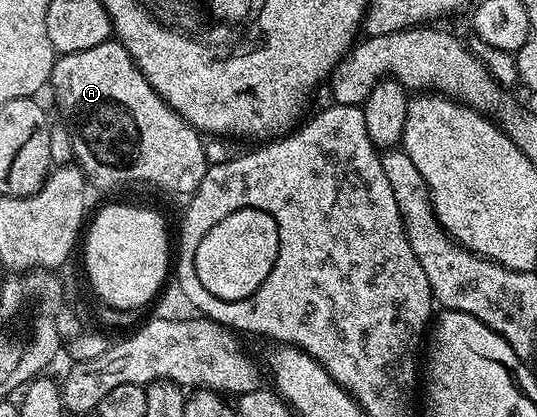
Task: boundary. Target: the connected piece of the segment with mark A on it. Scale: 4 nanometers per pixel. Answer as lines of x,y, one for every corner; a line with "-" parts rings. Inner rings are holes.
112,38
101,42
101,46
92,46
90,50
77,50
76,52
64,52
58,57
51,71
49,88
55,91
55,100
59,103
59,108
63,111
62,118
66,126
70,129
72,136
72,146
75,151
74,163
82,168
83,175
87,177
92,185
95,184
99,188
123,188
126,184
152,184
155,188
164,188
167,192
172,192
175,196
183,196
182,198
190,198
197,190
197,186
201,186
201,178
205,178
209,167
209,159
207,160
207,148
203,145
204,137
199,129
194,128
188,120
183,119
159,96
157,90
153,88
145,74
141,72
135,60
129,54
129,50
125,50
125,46
119,43
118,39

